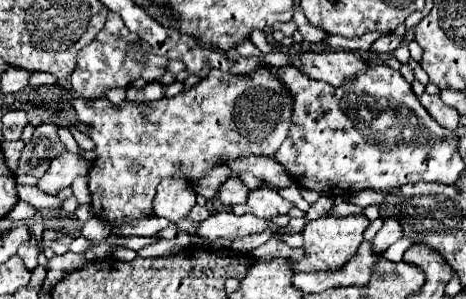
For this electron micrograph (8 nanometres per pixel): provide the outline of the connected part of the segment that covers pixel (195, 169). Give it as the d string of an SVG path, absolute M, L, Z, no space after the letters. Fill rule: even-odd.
M265 65L257 67L251 75L233 75L213 69L205 79L201 79L191 89L175 97L163 97L159 101L123 101L121 105L113 105L107 97L101 97L77 99L73 105L79 121L89 125L83 133L89 139L93 139L93 151L97 153L89 169L91 207L97 217L111 225L135 223L153 217L155 187L163 179L177 177L183 179L187 185L193 185L221 163L247 155L275 155L285 137L289 135L289 127L293 123L293 97L287 91L285 83L279 79L277 71Z

